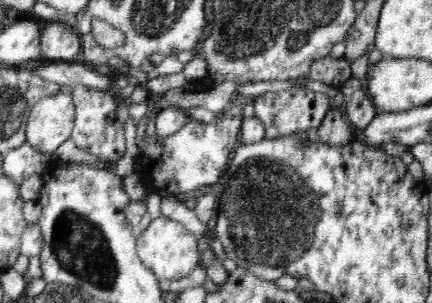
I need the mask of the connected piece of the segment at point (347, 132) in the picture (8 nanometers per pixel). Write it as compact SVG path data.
M330 109L320 126L313 130L313 138L327 145L342 146L354 139L354 127L340 110Z

